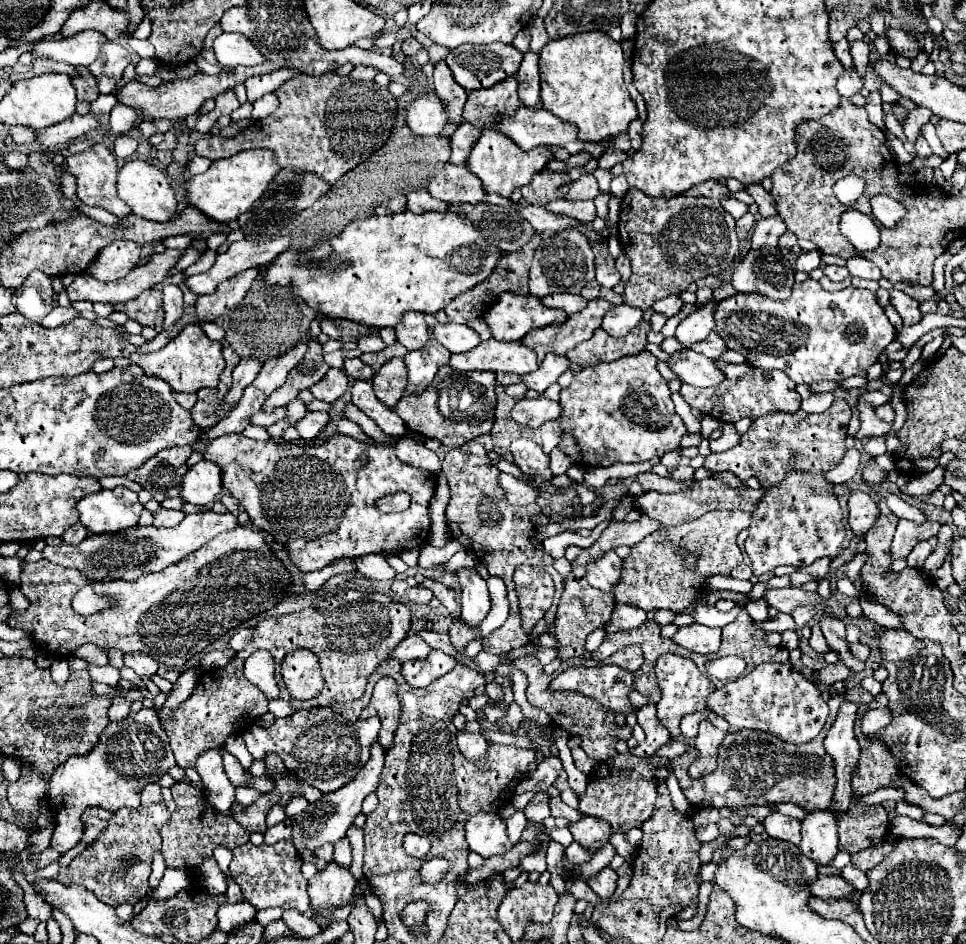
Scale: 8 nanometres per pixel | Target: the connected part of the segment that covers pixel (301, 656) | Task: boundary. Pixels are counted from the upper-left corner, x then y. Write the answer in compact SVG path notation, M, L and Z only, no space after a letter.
M296 650L284 658L282 676L289 694L298 700L310 700L324 686L316 656L306 650Z

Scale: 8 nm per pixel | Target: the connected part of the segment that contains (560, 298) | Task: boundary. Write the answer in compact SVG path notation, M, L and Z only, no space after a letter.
M554 294L554 296L546 296L540 300L544 306L548 308L560 308L566 314L574 314L578 310L582 310L588 302L584 302L582 298L578 298L578 294Z

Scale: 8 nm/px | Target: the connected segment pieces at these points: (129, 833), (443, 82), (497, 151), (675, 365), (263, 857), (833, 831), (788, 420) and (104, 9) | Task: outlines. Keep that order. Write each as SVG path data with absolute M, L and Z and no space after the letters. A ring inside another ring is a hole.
M164 802L150 804L148 808L120 808L108 820L108 828L100 832L98 840L92 842L78 858L72 860L70 866L60 868L58 882L64 886L80 884L88 888L96 898L102 898L108 906L120 904L136 904L148 894L148 876L150 876L150 862L154 850L160 850L160 834L158 828L168 822L170 812L166 810ZM124 858L140 858L140 866L132 866L132 870L120 870L120 862Z
M444 60L434 66L432 80L434 80L434 92L448 106L450 124L448 124L448 130L442 130L442 134L440 134L440 136L448 138L448 136L454 134L454 130L462 122L462 108L466 104L468 92L454 80L454 76L452 76L452 72L450 72L450 68L448 68L448 64Z
M486 128L482 132L480 140L476 142L476 146L472 148L472 154L470 154L466 166L482 180L486 192L494 192L494 194L508 198L512 194L512 190L530 184L532 176L538 174L540 170L544 170L550 160L554 160L554 154L550 148L538 146L538 148L532 148L530 152L524 152L524 150L520 150L520 146L516 146L516 142L512 142L500 130Z
M678 350L678 352L670 354L668 366L680 378L680 382L698 386L698 388L716 386L716 382L720 382L720 378L724 378L724 374L720 374L720 370L716 370L714 360L706 358L704 354L694 352L694 350Z
M282 840L274 846L244 844L244 846L234 848L232 852L234 852L234 858L230 864L230 878L242 888L246 900L254 908L264 910L264 908L280 906L284 910L288 910L288 908L298 910L302 914L306 914L310 910L310 900L308 900L308 892L306 892L308 882L300 872L302 858L290 840Z
M830 810L810 812L802 820L800 852L816 862L816 866L830 866L838 852L838 822Z
M836 398L834 404L822 412L822 414L810 414L806 420L800 420L794 414L768 414L764 418L758 418L752 422L750 430L746 434L740 436L738 444L722 454L710 454L704 462L704 468L710 470L712 474L718 472L730 472L736 478L740 478L742 482L746 482L748 478L756 476L758 482L766 488L766 486L778 486L788 470L796 470L796 472L828 472L832 468L836 468L840 464L840 460L846 454L846 430L848 430L848 422L850 422L850 406L846 404L846 400Z
M90 2L86 8L78 8L62 26L64 36L74 36L82 30L98 30L106 38L114 40L124 36L130 26L130 16L126 12L118 12L106 2Z

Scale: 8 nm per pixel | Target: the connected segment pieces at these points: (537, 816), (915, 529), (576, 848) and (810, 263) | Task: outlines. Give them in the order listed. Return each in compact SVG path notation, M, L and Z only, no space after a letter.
M538 792L534 796L534 800L524 808L524 814L530 822L542 822L544 818L550 816L550 810L548 810L548 796L546 792Z
M900 520L896 534L894 534L894 544L892 544L892 558L904 558L912 552L912 548L922 542L922 540L930 540L938 534L940 524L938 522L930 522L926 520L924 524L916 524L912 520Z
M572 842L572 844L566 848L566 860L572 862L572 864L584 864L584 862L592 860L594 854L596 854L596 852L592 852L592 850L588 850L588 848L582 848L582 846L576 844L576 842Z
M802 252L796 260L796 270L802 270L802 272L812 272L814 268L820 266L820 252Z

